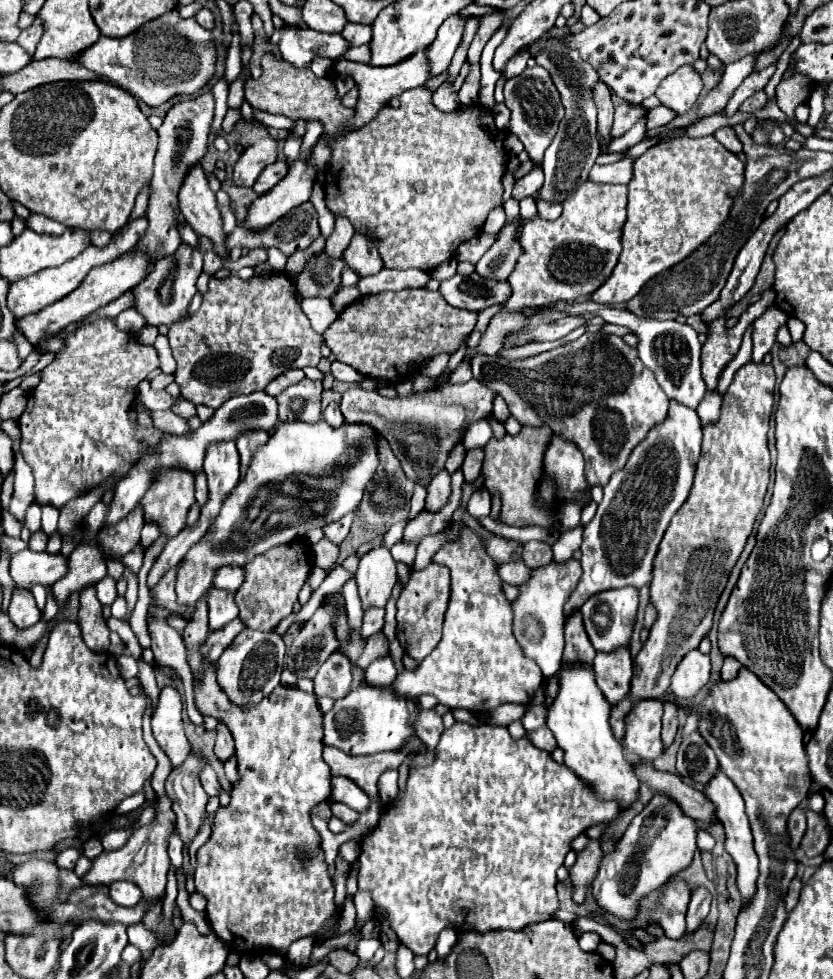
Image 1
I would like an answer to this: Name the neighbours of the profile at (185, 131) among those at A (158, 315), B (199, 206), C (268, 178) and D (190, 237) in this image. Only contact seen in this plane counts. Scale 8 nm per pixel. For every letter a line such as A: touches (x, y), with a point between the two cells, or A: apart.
A: touches (171, 254)
B: touches (180, 185)
C: apart
D: touches (179, 233)

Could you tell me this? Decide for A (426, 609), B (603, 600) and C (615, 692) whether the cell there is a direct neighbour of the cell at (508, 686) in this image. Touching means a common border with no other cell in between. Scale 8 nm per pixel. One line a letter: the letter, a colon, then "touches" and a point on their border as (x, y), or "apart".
A: touches (445, 610)
B: apart
C: apart

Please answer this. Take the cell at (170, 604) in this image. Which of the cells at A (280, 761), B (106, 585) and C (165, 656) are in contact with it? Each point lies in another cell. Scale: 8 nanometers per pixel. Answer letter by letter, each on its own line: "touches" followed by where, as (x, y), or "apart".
A: touches (192, 615)
B: apart
C: touches (161, 608)

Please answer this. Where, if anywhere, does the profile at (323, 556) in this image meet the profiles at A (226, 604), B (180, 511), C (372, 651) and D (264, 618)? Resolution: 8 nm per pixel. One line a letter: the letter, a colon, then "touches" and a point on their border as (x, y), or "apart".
A: apart
B: apart
C: apart
D: touches (311, 555)

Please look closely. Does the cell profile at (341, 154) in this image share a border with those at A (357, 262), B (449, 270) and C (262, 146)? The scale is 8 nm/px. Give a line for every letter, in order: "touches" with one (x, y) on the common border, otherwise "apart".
A: touches (376, 246)
B: touches (441, 263)
C: apart

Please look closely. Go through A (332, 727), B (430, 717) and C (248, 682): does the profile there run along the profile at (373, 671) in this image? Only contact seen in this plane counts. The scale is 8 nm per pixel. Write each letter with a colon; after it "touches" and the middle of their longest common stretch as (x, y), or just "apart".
A: touches (379, 685)
B: apart
C: apart

